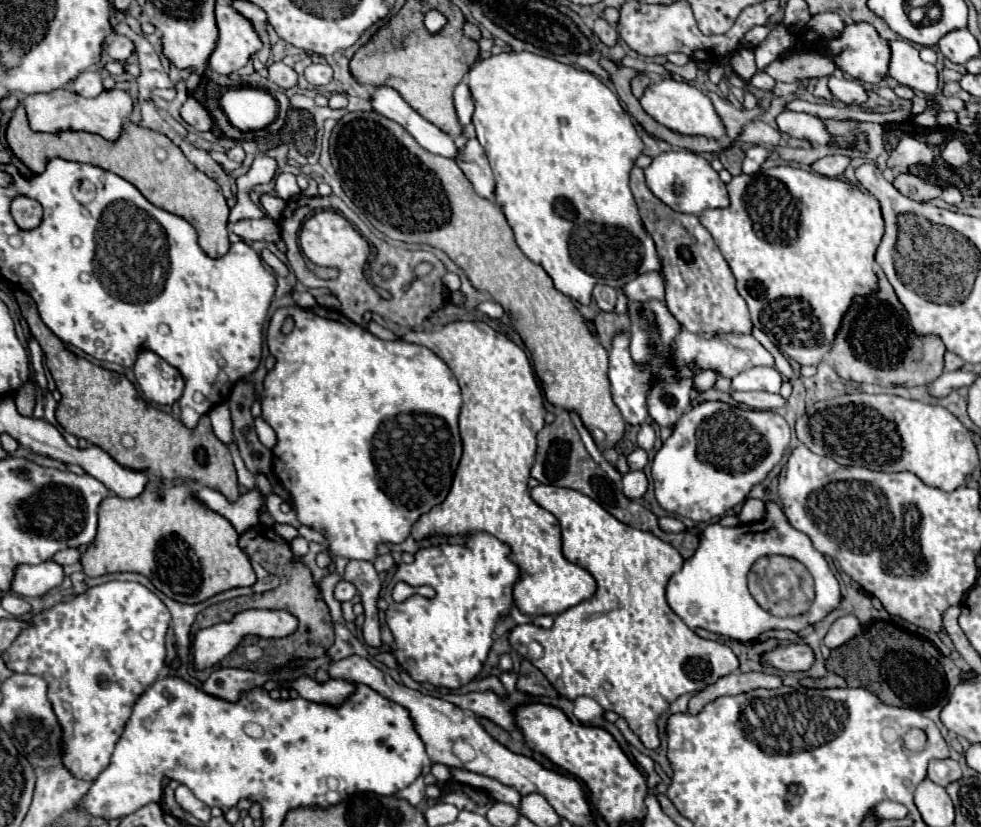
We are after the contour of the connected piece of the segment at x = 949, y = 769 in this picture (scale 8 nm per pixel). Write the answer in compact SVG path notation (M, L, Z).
M932 759L928 765L928 777L942 787L962 776L962 769L954 759Z

